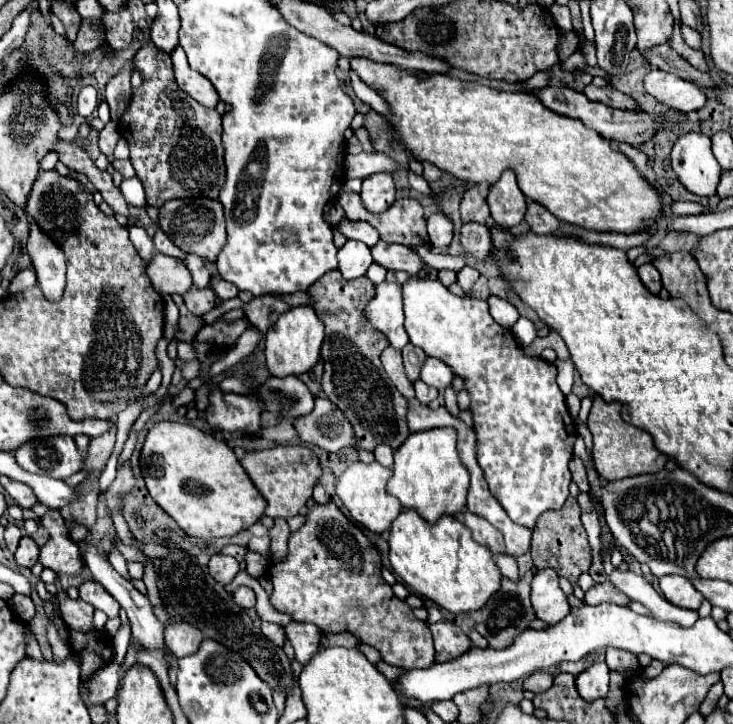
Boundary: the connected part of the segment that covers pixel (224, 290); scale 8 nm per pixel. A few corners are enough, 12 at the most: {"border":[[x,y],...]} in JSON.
{"border":[[225,280],[213,282],[213,290],[223,300],[235,298],[237,288]]}

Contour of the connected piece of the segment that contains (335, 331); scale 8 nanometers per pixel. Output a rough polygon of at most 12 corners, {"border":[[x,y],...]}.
{"border":[[327,272],[309,288],[325,324],[321,388],[355,446],[401,446],[407,400],[369,328],[367,276]]}

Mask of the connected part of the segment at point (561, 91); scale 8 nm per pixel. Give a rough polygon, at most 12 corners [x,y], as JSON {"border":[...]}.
{"border":[[567,86],[533,92],[543,106],[581,120],[607,140],[641,146],[655,116],[589,100]]}

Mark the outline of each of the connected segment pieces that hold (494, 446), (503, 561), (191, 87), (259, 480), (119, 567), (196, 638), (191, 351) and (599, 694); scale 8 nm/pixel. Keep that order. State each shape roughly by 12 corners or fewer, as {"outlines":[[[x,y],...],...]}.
{"outlines":[[[401,284],[405,332],[471,394],[477,462],[533,528],[577,438],[553,364],[487,302]],[[497,554],[495,564],[501,574],[517,580],[517,562],[509,554]],[[181,46],[173,48],[173,72],[179,88],[199,104],[215,108],[213,84],[189,68]],[[307,446],[251,450],[241,458],[265,514],[307,510],[321,476]],[[115,546],[107,550],[107,560],[113,568],[127,576],[129,572],[125,566],[125,558],[117,552]],[[191,624],[165,628],[165,646],[175,658],[193,654],[203,640]],[[179,342],[177,352],[181,362],[197,360],[197,350],[191,342]],[[597,662],[577,676],[585,700],[605,698],[609,668]]]}

